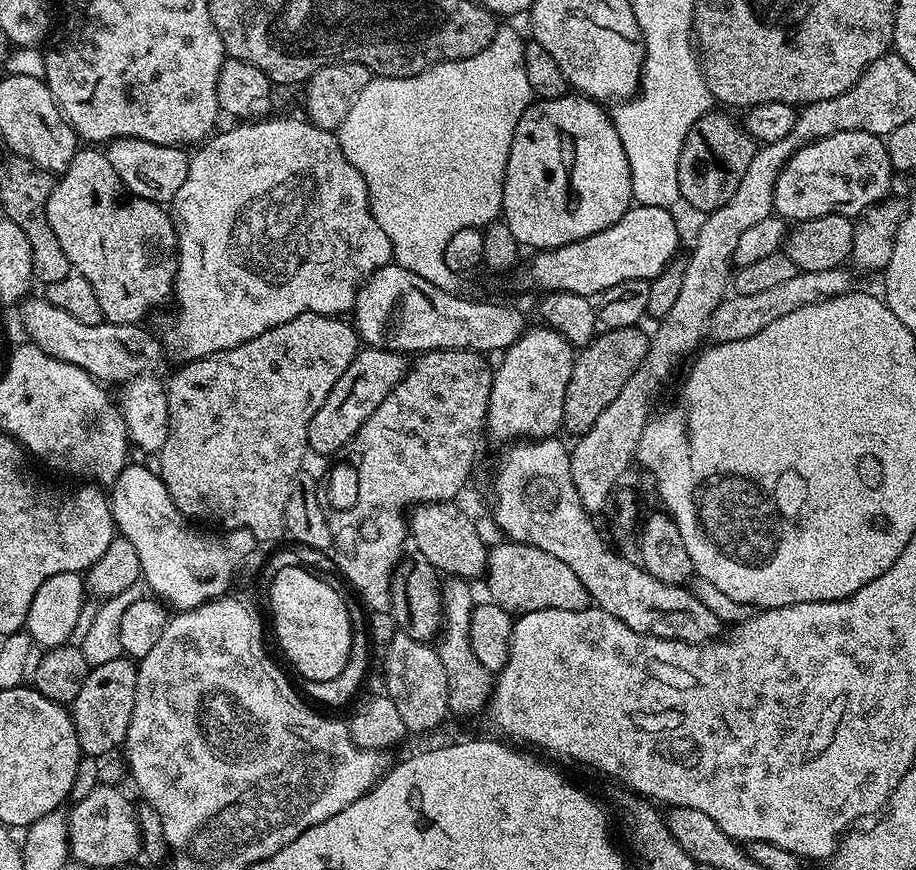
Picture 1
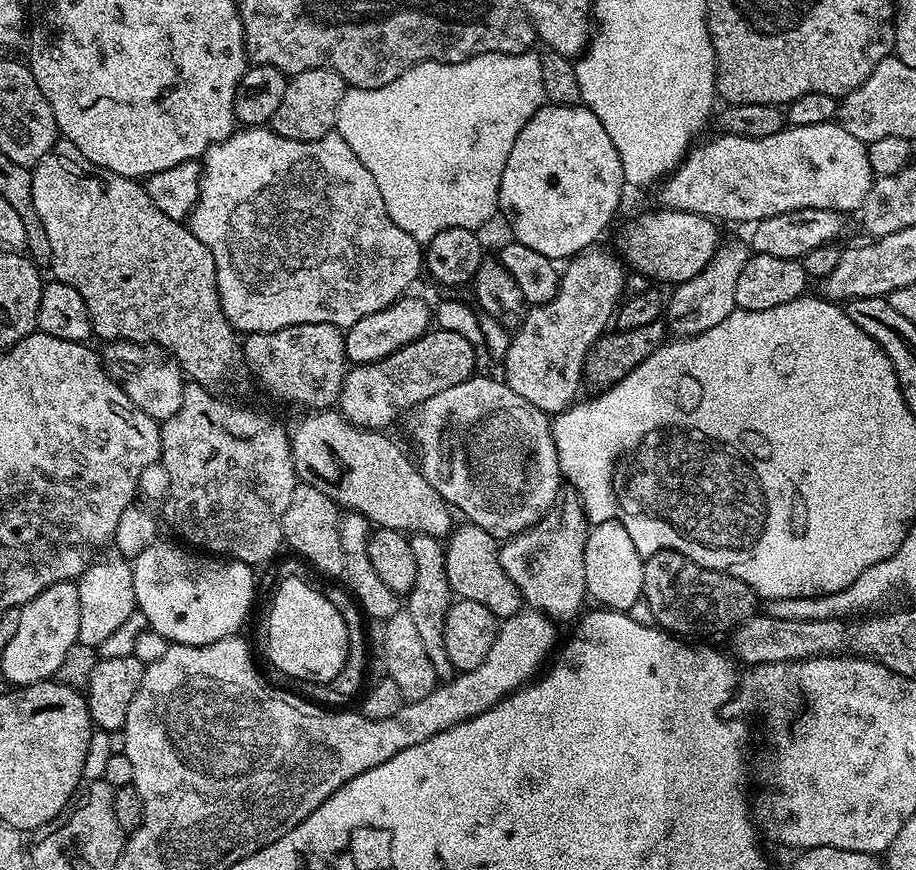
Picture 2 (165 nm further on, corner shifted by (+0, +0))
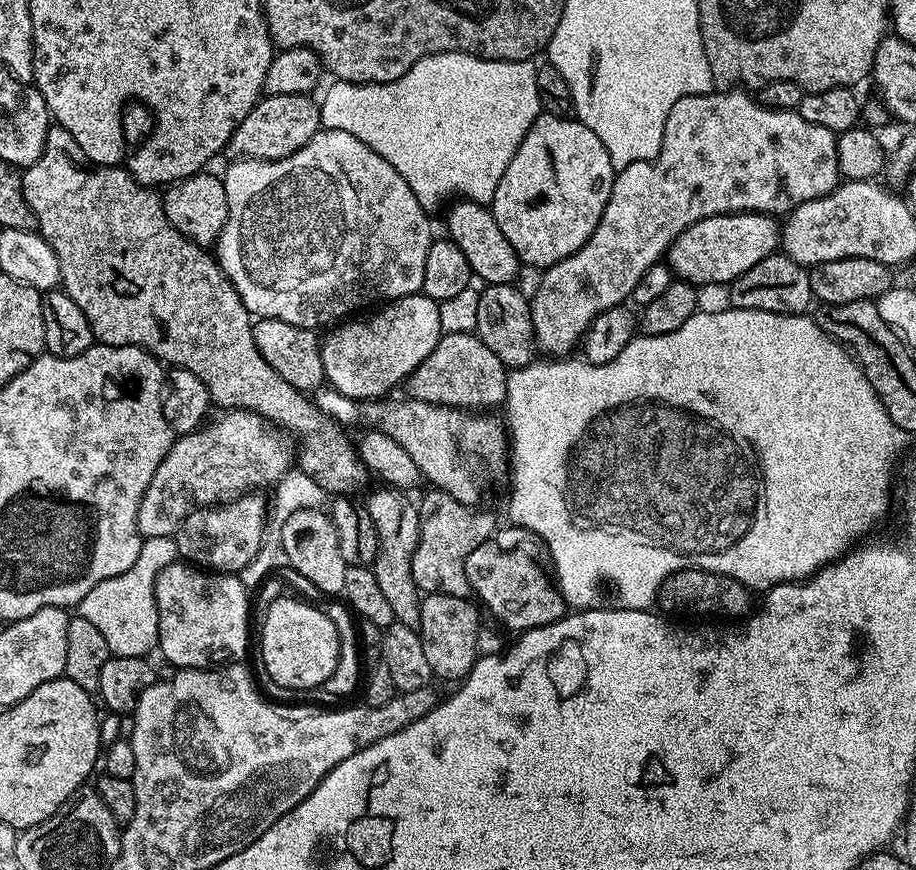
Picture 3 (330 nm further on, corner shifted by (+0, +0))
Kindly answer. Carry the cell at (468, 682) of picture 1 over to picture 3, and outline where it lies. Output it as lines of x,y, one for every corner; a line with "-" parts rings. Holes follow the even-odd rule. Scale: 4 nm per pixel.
380,486
366,499
366,507
378,530
378,554
371,564
372,573
378,578
378,587
386,597
390,610
394,610
394,621
416,628
420,623
420,602
422,593
414,582
412,559
420,537
420,509
411,500
411,495
391,486

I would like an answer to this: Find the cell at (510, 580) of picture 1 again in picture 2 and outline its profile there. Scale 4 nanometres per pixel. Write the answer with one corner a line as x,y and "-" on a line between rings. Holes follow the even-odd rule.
460,522
453,527
444,549
446,578
453,593
461,600
482,602
497,618
507,618
521,611
520,591
506,578
500,565
497,541
482,526

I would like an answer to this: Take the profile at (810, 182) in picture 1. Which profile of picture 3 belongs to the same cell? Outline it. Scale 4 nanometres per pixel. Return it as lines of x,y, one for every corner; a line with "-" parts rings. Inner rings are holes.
713,90
699,96
683,96
670,106
670,114
666,118
666,126
662,134
662,150
652,160
634,162
630,166
619,169
616,180
612,183
610,198
606,202
606,210
590,238
574,254
562,258
558,263
543,269
540,285
536,293
531,293
532,321
534,322
534,334
536,335
536,347
541,353
552,358
564,358
569,355
572,347
579,345
588,333
590,322
598,314
602,314
611,308
619,308
624,300
640,284
640,279
655,266
665,259
670,245
675,242
687,228
694,226
694,222
702,222
711,216
725,216
731,212
767,212
769,214
787,214
800,204
810,202
814,198
822,198
832,193
841,183
842,177
838,168
838,146
836,145
837,133
826,130
826,126
814,126
814,122
806,122
806,118
800,116
799,111
784,112
781,108
767,108
761,104
755,95
744,90

